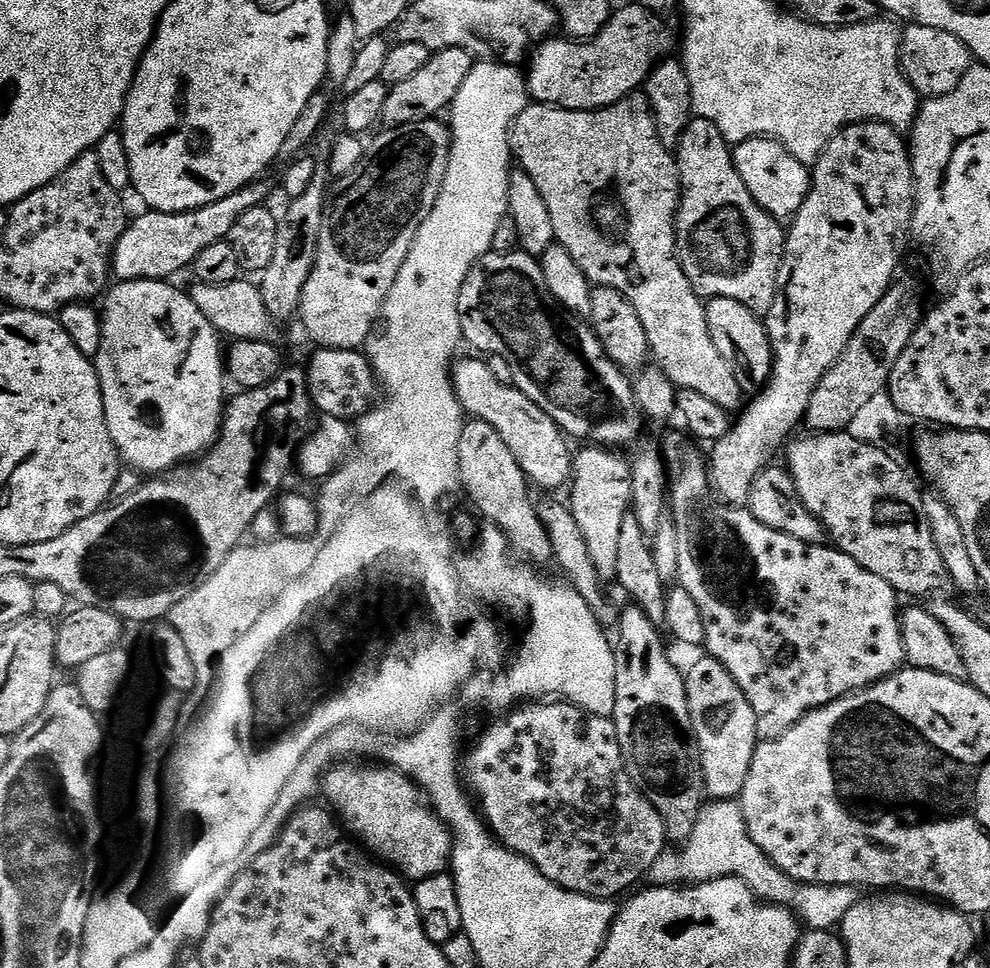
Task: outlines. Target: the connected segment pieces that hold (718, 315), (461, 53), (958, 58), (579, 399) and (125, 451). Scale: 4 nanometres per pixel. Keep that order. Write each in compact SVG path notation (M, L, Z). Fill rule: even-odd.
M711 298L704 309L706 326L710 328L714 346L718 346L718 354L722 354L722 358L726 358L726 362L735 370L745 393L759 392L772 377L772 343L768 341L765 321L742 306L742 302L734 302L734 298Z
M447 48L441 52L433 52L426 66L418 70L418 74L406 78L406 82L398 82L389 87L382 117L383 123L395 126L439 117L440 111L443 108L445 111L451 105L458 90L462 87L462 82L466 82L466 74L470 74L473 63L472 55L461 48Z
M908 24L900 41L900 67L914 90L921 97L931 98L950 94L950 90L954 90L974 67L974 57L962 41L954 38L954 34L946 34L946 30L938 30L934 26Z
M519 250L514 251L514 252L493 252L490 251L486 253L485 256L480 257L479 260L477 260L476 265L471 268L470 271L466 274L466 278L462 282L462 290L458 294L458 314L460 315L460 334L461 337L465 341L468 340L470 343L473 344L474 347L477 348L478 351L484 352L480 353L483 354L485 357L489 356L497 356L498 358L502 358L508 365L510 365L510 374L512 375L512 384L514 387L519 390L522 394L526 394L526 398L530 398L530 402L534 402L534 406L538 406L541 408L544 413L546 413L550 419L553 420L553 422L558 425L560 428L561 432L564 433L565 437L571 438L573 441L576 440L584 440L580 442L587 442L589 445L592 446L603 446L609 450L620 450L620 447L623 446L623 444L628 444L631 445L633 441L637 439L641 435L640 432L640 420L642 421L642 416L641 413L638 411L637 407L637 402L636 402L636 396L633 392L633 381L629 378L629 375L624 371L623 368L619 368L617 364L614 363L614 361L606 354L606 350L602 346L602 342L600 341L599 338L594 334L594 330L592 329L591 323L585 322L581 317L571 315L567 312L564 311L563 308L560 307L560 303L557 302L557 300L554 298L554 294L550 294L550 286L546 286L546 278L542 278L542 266L540 265L539 259L534 256L528 255L527 252L521 252Z
M125 280L113 283L103 297L105 300L100 321L100 349L94 358L94 363L100 379L106 426L110 430L110 438L116 443L116 451L119 452L121 461L127 467L134 468L141 474L163 474L193 458L203 457L208 449L216 443L226 407L226 395L224 396L226 369L222 355L222 344L220 348L221 337L214 325L202 314L202 310L198 310L198 306L194 306L191 295L187 291L179 292L174 285L175 283L163 280Z

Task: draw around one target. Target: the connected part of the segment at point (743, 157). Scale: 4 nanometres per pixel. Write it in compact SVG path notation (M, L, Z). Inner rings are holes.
M755 136L732 148L732 161L738 170L738 178L746 182L746 190L775 220L791 221L793 216L802 210L802 202L806 202L808 191L812 188L812 173L809 165L798 162L786 146L769 136Z

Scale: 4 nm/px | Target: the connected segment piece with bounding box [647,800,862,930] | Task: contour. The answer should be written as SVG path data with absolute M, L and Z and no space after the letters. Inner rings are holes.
M718 800L714 807L716 816L697 816L694 830L690 830L682 846L669 847L660 855L658 862L654 862L647 879L655 887L691 886L733 876L745 880L756 899L788 908L801 925L818 930L835 929L862 899L861 893L850 886L803 884L790 878L785 872L778 870L778 866L774 866L774 862L770 862L766 854L762 854L762 850L758 850L746 830L744 815L736 800Z

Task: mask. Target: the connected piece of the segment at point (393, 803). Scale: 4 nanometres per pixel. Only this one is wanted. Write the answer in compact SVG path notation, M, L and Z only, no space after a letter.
M332 766L324 772L322 794L324 792L325 798L332 803L331 811L338 817L339 823L373 857L387 862L412 882L443 873L449 867L451 835L443 821L426 803L424 793L409 776L391 766L340 767Z

